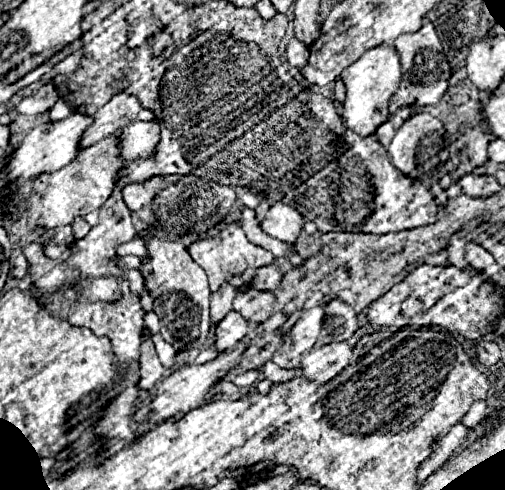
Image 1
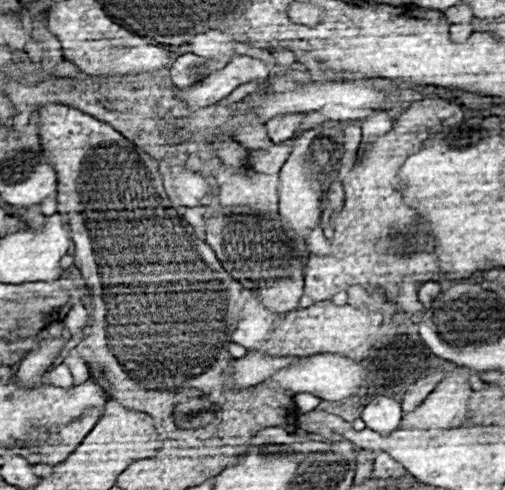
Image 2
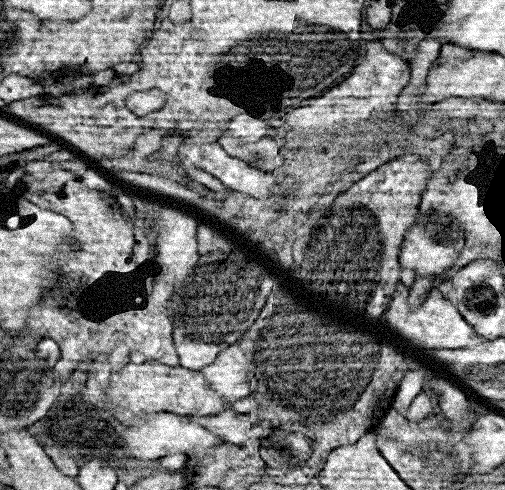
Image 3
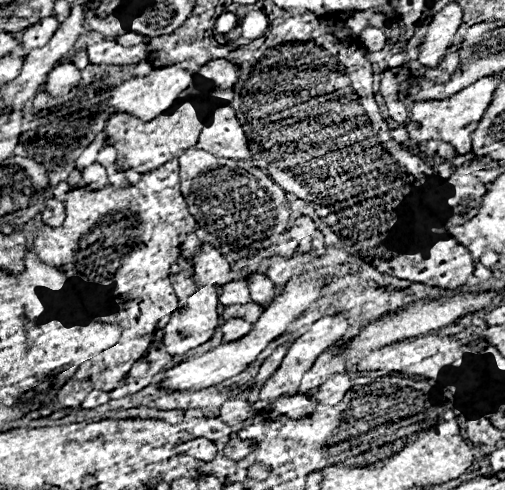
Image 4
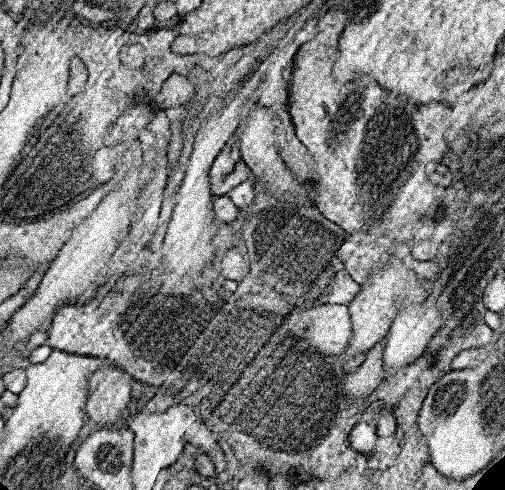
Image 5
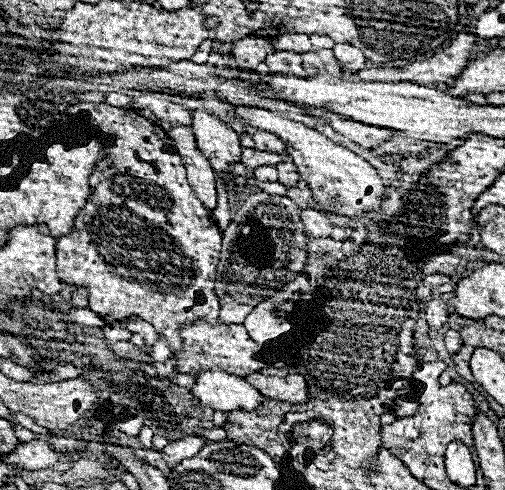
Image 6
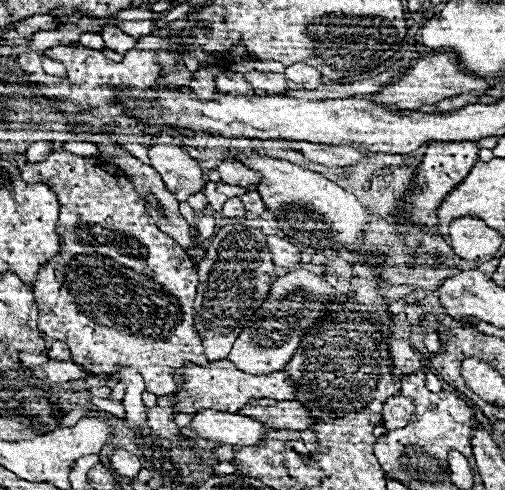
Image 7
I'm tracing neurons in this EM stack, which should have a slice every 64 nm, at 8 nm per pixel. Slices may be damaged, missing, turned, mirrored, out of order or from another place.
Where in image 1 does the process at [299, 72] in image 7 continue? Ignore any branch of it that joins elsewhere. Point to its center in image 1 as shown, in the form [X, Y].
[321, 364]

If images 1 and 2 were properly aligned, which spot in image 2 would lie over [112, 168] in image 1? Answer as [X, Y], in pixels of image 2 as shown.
[295, 325]

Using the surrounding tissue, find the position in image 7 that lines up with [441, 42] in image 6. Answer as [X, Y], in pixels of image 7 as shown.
[391, 53]

